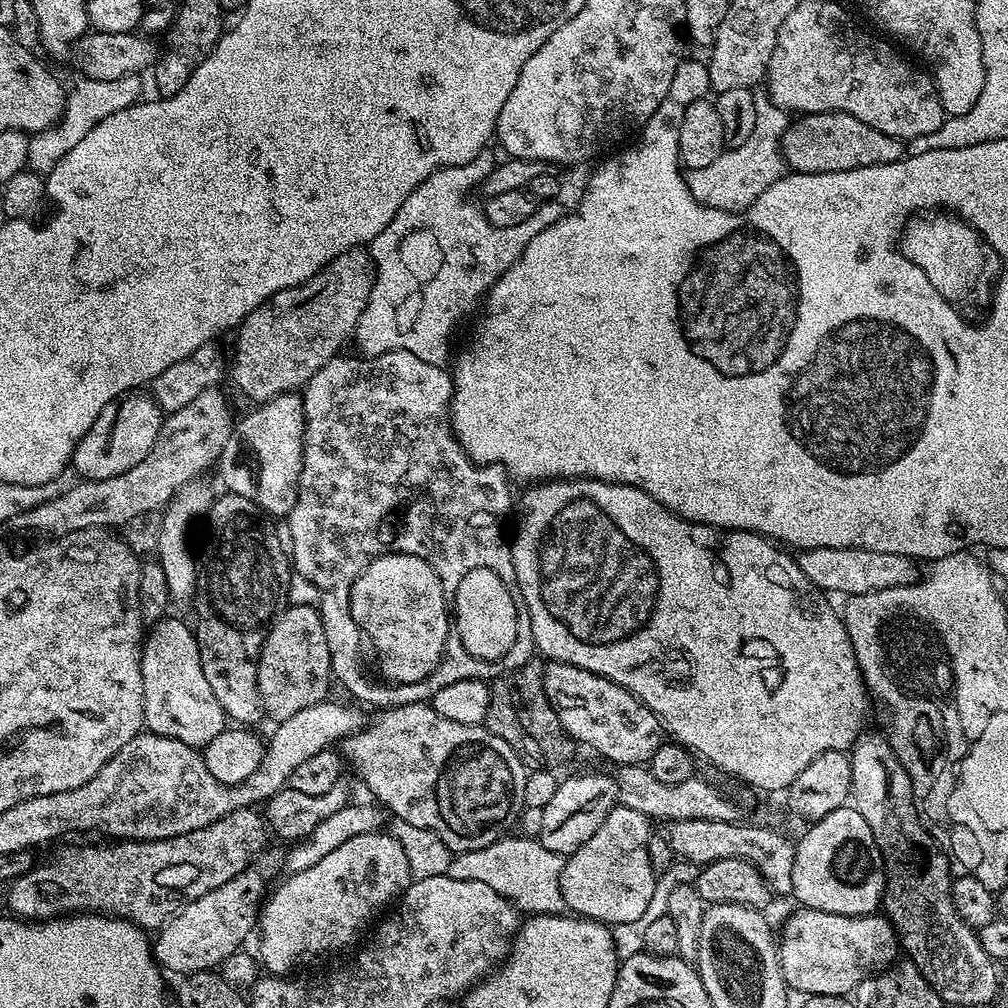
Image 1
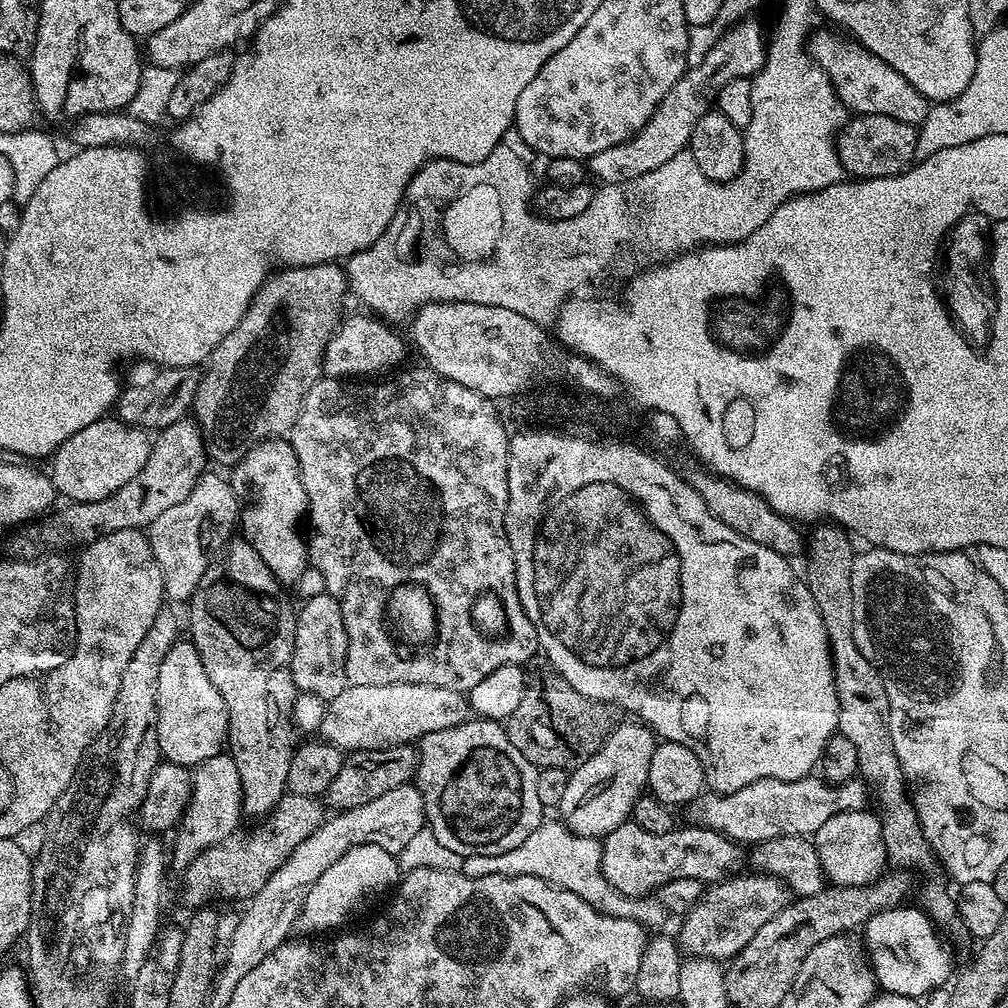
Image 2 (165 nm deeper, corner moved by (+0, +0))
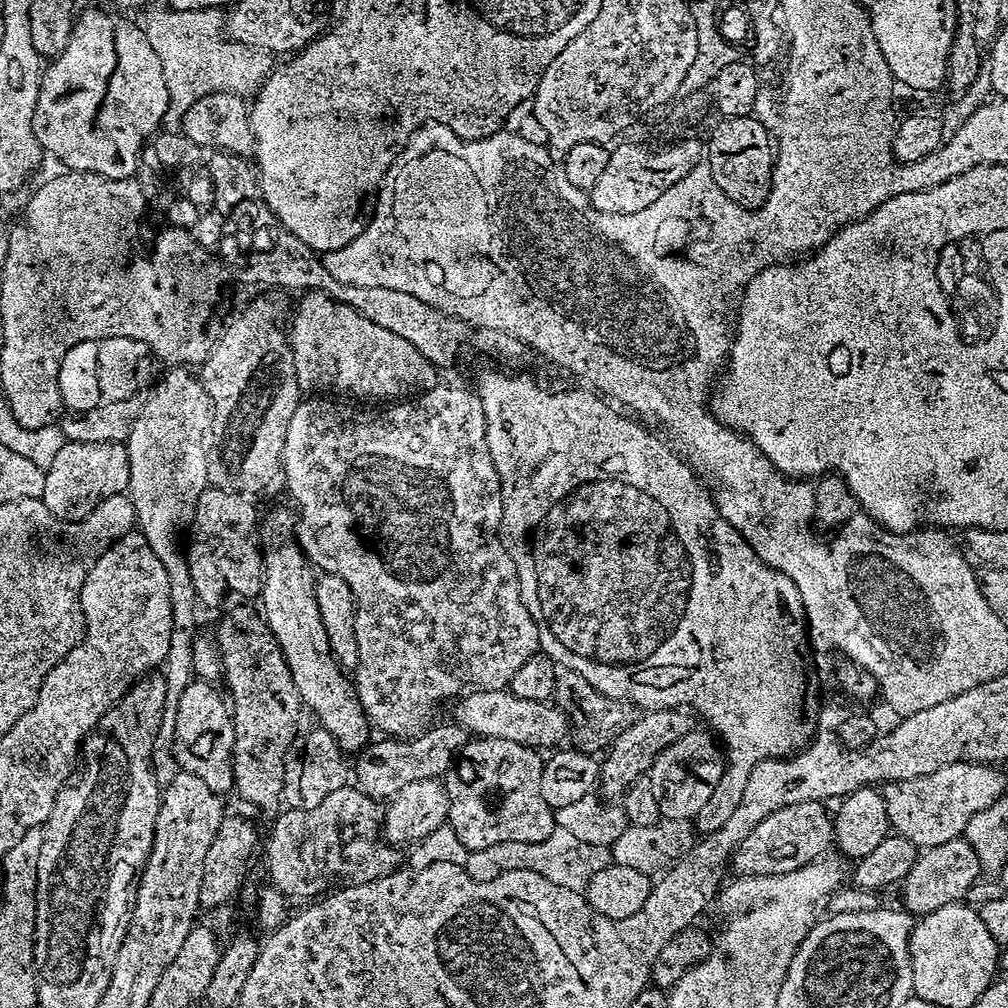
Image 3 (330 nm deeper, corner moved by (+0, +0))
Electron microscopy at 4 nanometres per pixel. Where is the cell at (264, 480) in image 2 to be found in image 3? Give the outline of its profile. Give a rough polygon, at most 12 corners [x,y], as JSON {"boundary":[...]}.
{"boundary":[[291,514],[263,517],[258,600],[301,705],[345,754],[370,743]]}

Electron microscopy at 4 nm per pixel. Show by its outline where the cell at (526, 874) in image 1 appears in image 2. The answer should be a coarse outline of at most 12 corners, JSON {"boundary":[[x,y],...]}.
{"boundary":[[562,822],[526,842],[465,856],[465,876],[533,876],[606,916],[656,930],[656,898],[631,898],[602,874],[602,844]]}

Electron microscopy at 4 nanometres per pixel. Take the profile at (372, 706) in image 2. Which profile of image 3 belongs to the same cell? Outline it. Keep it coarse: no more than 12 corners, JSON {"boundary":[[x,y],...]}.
{"boundary":[[499,688],[455,701],[473,737],[551,749],[567,711]]}

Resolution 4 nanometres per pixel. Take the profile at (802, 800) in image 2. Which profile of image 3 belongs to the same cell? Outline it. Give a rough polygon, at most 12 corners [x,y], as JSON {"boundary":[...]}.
{"boundary":[[959,760],[889,781],[891,831],[919,850],[963,837],[1005,795],[991,764]]}

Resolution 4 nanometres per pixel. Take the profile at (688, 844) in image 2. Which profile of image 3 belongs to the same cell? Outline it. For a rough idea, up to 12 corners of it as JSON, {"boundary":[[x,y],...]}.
{"boundary":[[819,800],[762,818],[730,861],[737,877],[790,874],[834,844]]}

